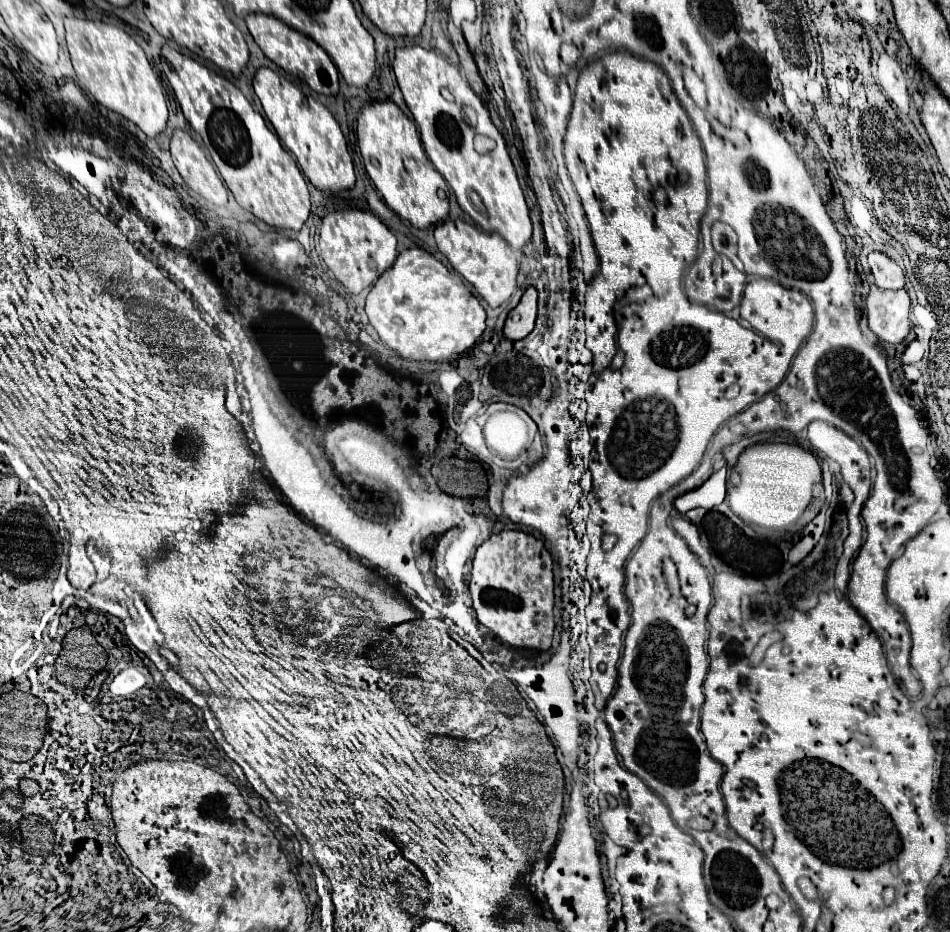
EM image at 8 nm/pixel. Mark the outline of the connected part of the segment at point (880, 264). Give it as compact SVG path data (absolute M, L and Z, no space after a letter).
M872 251L868 255L868 263L870 263L876 285L880 285L882 289L902 289L904 287L904 271L888 253Z

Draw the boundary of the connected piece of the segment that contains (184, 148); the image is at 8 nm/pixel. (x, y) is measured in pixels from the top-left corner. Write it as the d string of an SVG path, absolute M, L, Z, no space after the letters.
M176 129L170 141L170 153L176 169L180 171L186 185L200 197L214 205L226 205L228 191L216 167L208 161L200 145L190 137L190 133Z

